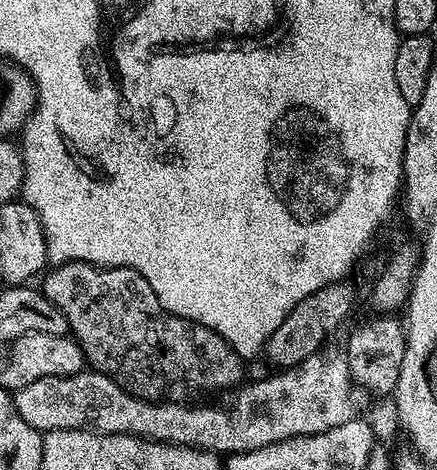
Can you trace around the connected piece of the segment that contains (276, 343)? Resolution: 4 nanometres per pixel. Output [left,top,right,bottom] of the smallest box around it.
[263,279,356,370]

